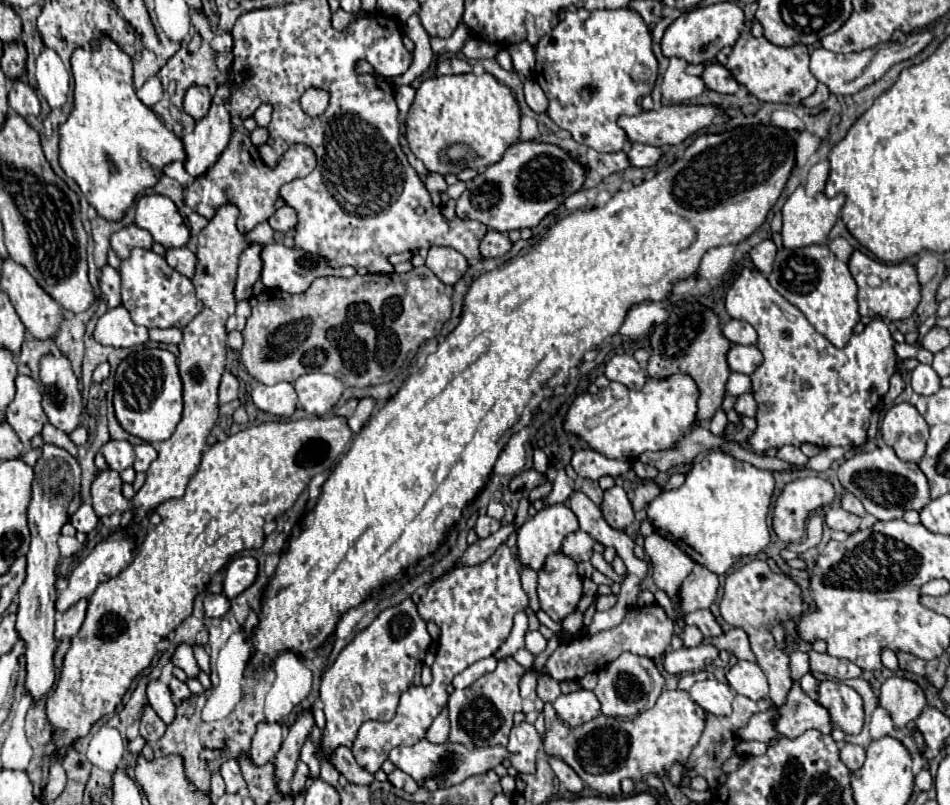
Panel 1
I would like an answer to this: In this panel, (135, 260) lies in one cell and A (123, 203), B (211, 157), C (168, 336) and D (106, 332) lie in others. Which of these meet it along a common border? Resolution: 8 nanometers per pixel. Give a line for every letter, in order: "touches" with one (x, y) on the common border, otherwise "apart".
A: apart
B: apart
C: touches (166, 328)
D: touches (131, 317)

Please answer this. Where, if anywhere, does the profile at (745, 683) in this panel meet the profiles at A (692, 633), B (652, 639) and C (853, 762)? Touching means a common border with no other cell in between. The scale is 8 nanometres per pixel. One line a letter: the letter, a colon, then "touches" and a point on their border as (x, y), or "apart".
A: apart
B: apart
C: apart

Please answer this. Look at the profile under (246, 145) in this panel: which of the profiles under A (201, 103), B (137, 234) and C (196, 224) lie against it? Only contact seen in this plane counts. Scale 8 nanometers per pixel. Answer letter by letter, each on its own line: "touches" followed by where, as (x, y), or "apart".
A: apart
B: apart
C: touches (201, 214)

